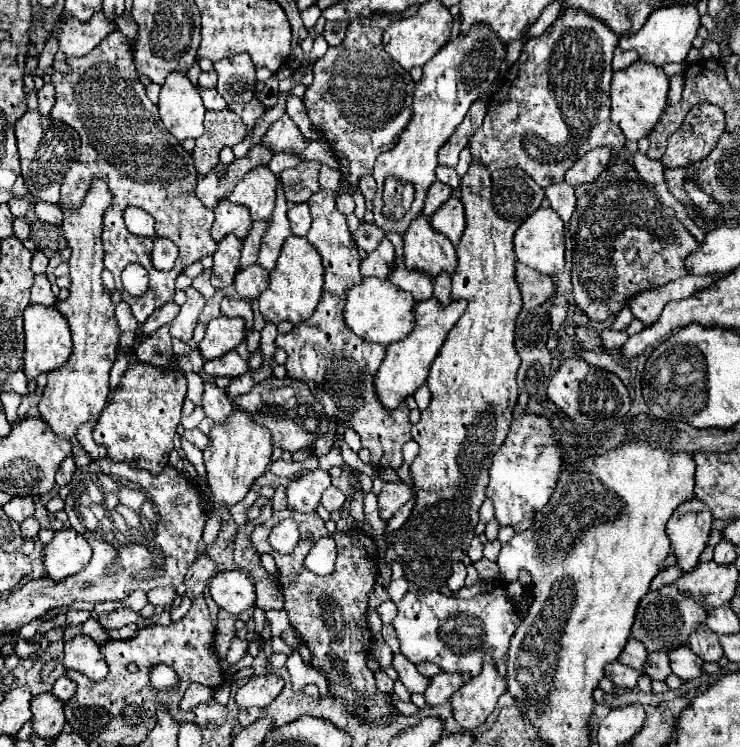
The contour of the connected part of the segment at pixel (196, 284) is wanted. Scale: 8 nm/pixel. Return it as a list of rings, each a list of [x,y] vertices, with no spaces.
[[[204,269],[196,279],[192,279],[192,287],[194,287],[196,291],[200,291],[204,299],[212,299],[212,295],[214,295],[214,291],[216,291],[216,289],[210,285],[210,275],[212,275],[212,271],[210,271],[210,269]]]

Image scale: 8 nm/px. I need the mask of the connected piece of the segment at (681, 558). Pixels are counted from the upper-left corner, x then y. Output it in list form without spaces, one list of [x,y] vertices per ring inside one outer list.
[[[688,499],[670,517],[666,531],[672,543],[672,551],[678,557],[678,567],[692,571],[698,563],[698,555],[708,543],[712,529],[712,513],[700,499]]]

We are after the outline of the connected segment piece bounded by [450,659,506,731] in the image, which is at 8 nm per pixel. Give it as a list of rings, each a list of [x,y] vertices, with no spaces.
[[[484,659],[482,673],[472,677],[456,695],[452,695],[452,715],[464,731],[474,731],[484,725],[488,715],[494,711],[498,697],[506,691],[506,679],[496,671],[492,659]]]

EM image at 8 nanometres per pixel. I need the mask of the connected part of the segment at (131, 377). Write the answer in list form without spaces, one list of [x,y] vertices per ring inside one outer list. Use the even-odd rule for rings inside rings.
[[[136,361],[126,369],[126,373],[120,379],[120,385],[112,391],[110,401],[100,413],[98,425],[94,427],[94,441],[106,445],[108,457],[112,457],[112,461],[134,463],[138,469],[146,469],[158,475],[168,463],[168,453],[172,451],[172,437],[182,417],[180,411],[182,411],[184,397],[186,397],[186,377],[184,373],[178,373],[178,363],[176,369],[170,369],[170,367],[154,367]]]

